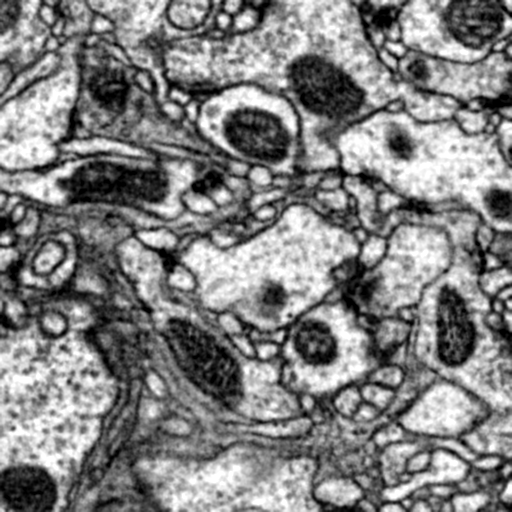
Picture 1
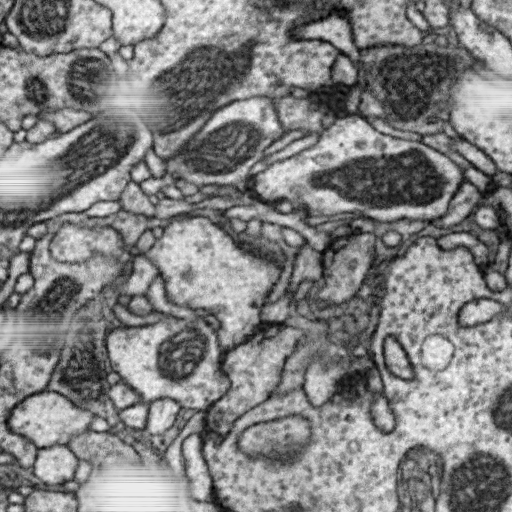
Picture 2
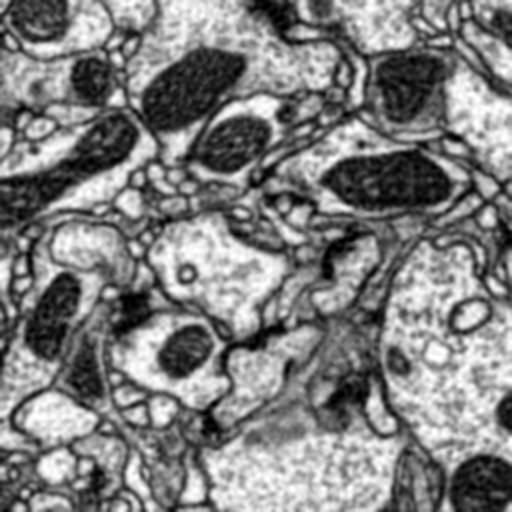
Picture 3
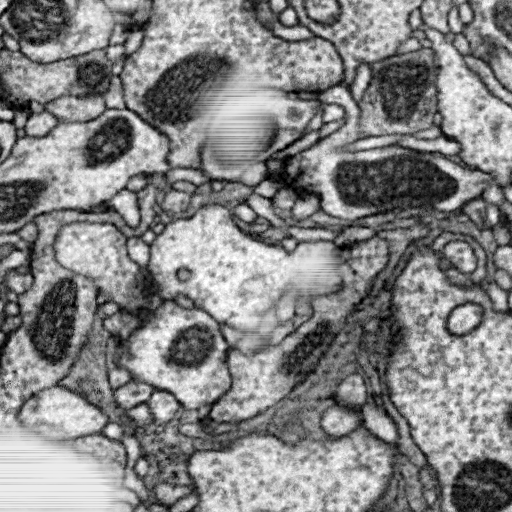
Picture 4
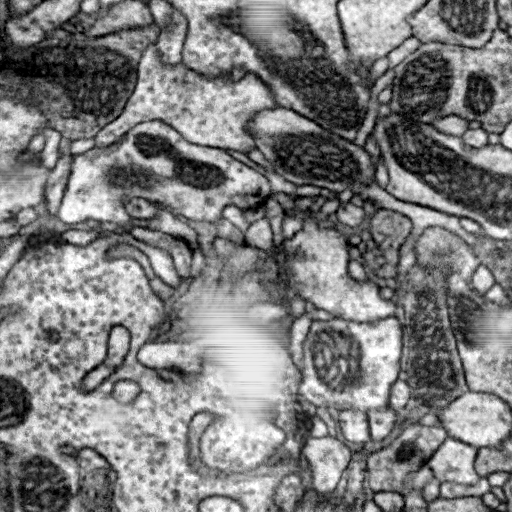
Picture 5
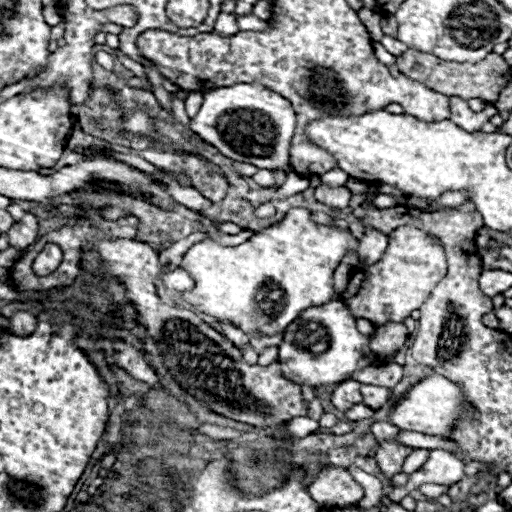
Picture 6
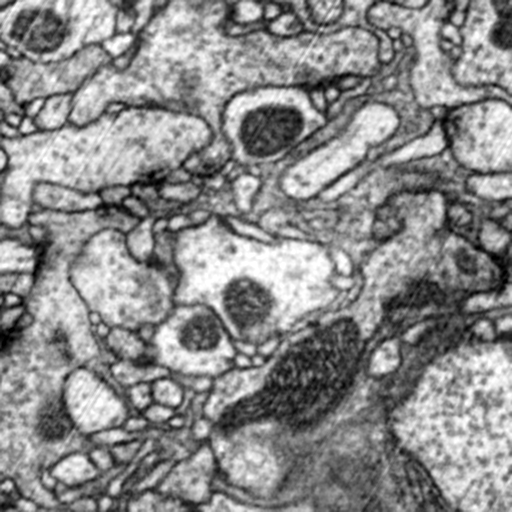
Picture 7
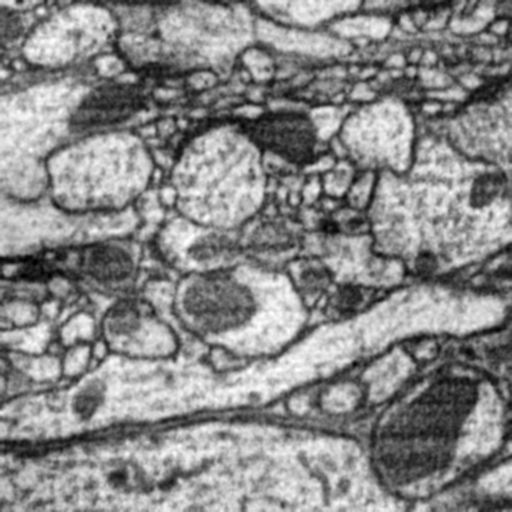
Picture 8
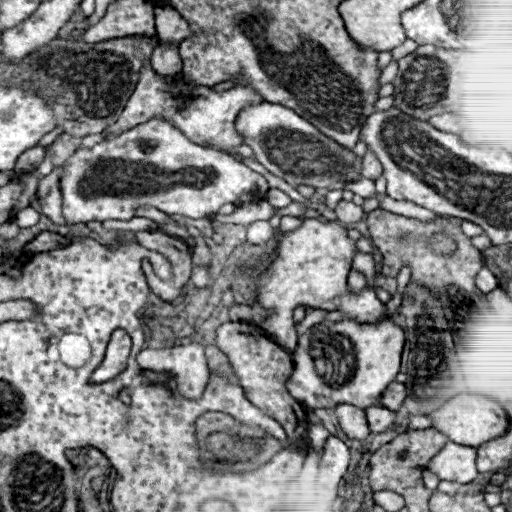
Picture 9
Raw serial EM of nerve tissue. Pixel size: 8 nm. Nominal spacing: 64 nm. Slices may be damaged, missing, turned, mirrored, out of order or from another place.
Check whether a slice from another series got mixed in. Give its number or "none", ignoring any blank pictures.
8

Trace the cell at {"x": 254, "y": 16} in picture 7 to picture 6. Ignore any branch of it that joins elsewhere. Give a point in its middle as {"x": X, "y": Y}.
{"x": 261, "y": 9}

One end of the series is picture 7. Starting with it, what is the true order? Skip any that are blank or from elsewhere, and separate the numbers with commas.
7, 6, 1, 4, 3, 2, 9, 5

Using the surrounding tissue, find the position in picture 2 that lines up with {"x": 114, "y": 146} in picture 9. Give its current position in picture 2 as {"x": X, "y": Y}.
{"x": 397, "y": 146}

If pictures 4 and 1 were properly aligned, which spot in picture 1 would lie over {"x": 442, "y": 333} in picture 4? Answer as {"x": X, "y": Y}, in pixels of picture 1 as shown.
{"x": 69, "y": 333}

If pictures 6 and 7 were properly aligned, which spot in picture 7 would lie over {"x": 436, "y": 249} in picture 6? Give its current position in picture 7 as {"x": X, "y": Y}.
{"x": 75, "y": 249}

